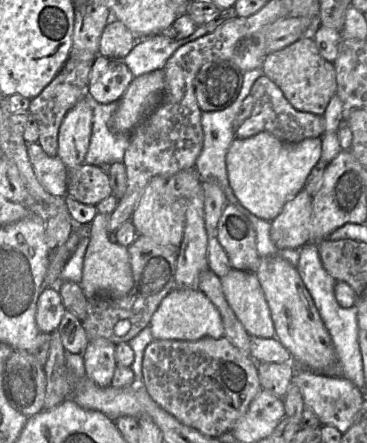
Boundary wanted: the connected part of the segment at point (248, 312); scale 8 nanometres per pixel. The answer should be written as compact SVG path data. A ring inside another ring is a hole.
M231 269L220 281L229 306L247 333L259 338L274 338L274 323L256 274Z

